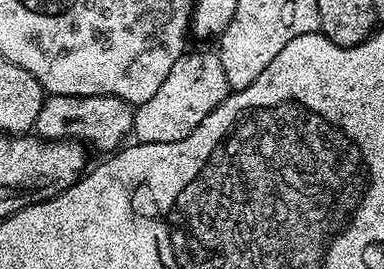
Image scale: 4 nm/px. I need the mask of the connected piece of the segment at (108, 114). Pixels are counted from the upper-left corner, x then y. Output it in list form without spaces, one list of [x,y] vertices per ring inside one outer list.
[[[48,94],[42,102],[42,110],[38,110],[34,132],[45,140],[74,140],[83,142],[89,149],[97,148],[98,151],[104,152],[100,154],[112,154],[132,136],[133,111],[133,105],[113,96]]]

